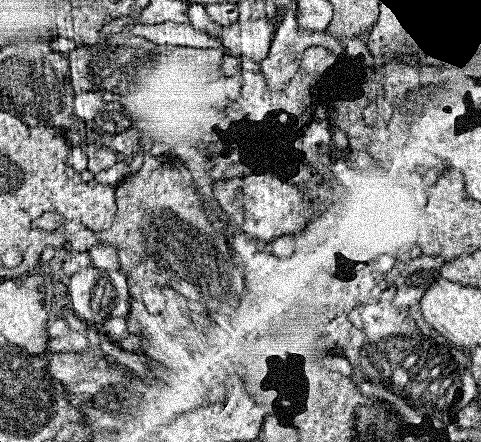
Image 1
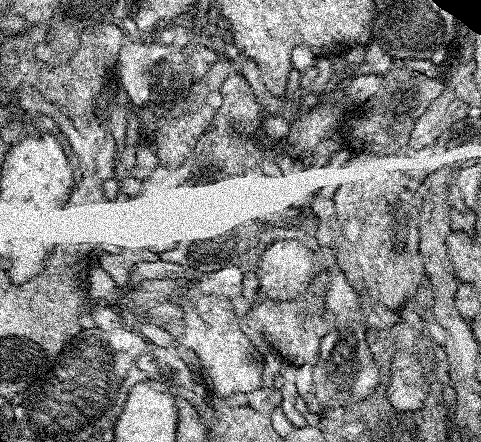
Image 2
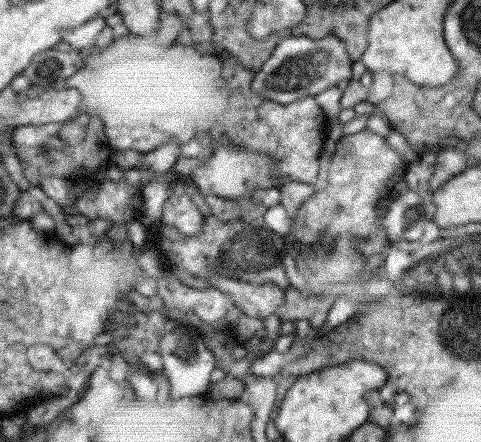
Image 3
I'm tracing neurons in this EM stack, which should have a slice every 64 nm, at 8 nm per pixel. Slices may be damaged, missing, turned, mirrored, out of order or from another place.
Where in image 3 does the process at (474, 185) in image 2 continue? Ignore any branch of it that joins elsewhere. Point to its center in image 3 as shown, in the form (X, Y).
(79, 37)

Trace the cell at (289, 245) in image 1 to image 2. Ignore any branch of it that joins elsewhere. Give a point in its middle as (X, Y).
(250, 286)

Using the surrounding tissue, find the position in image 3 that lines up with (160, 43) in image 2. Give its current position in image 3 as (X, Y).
(160, 362)

